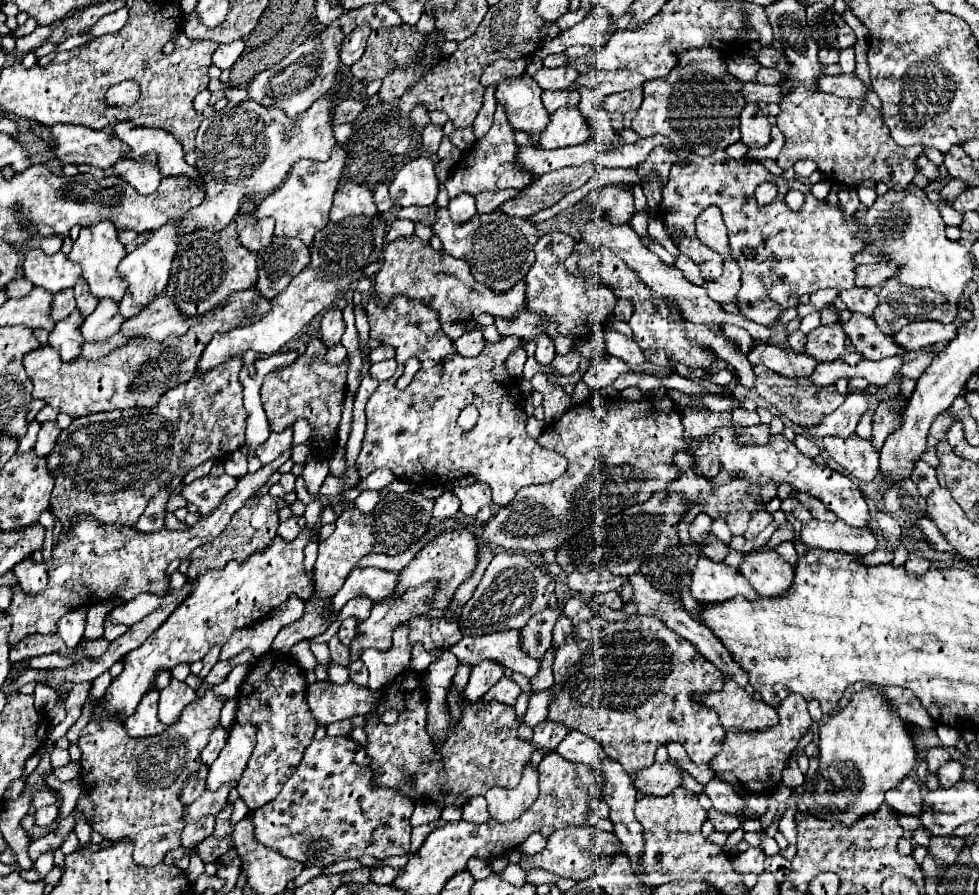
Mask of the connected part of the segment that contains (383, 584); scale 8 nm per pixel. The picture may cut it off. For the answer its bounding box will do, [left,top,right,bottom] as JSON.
[332,569,398,611]

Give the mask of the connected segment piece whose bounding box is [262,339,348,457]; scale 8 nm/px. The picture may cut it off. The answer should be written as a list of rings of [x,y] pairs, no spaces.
[[[312,339],[304,355],[300,355],[292,365],[282,367],[266,375],[262,385],[262,401],[264,409],[268,413],[270,429],[282,431],[286,427],[292,427],[292,423],[300,417],[308,419],[316,435],[316,449],[322,457],[326,457],[336,447],[336,429],[340,423],[342,403],[344,403],[344,389],[346,389],[346,369],[348,363],[340,365],[328,365],[324,361],[326,347],[320,339]]]

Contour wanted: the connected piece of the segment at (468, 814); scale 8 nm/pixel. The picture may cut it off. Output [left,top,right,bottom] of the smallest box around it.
[462,795,490,823]

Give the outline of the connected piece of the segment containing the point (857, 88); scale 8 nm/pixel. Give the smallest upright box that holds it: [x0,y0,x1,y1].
[816,73,864,97]

